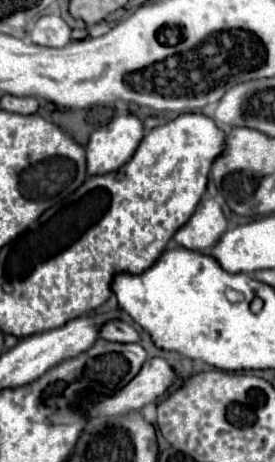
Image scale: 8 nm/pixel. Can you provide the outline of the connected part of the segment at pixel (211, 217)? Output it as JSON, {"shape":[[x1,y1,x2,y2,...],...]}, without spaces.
{"shape":[[203,198,191,220,179,228,173,240,187,250,209,250,225,234,227,220,213,198]]}

